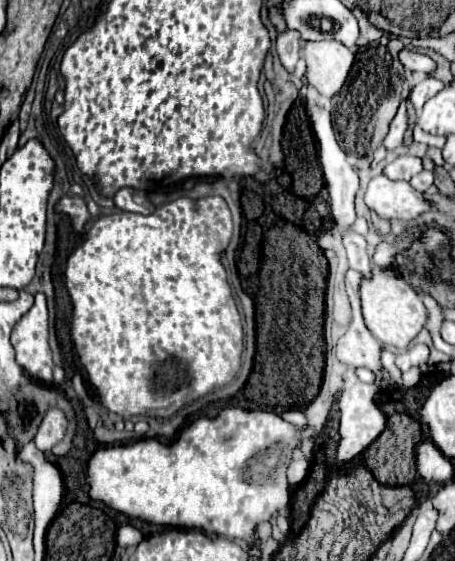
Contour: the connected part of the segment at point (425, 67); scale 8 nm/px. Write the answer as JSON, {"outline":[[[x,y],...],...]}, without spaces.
{"outline":[[[403,49],[399,57],[401,57],[401,63],[405,65],[405,69],[415,75],[429,75],[437,69],[437,63],[433,59],[429,59],[427,55],[421,55],[421,53],[413,53],[409,49]]]}

